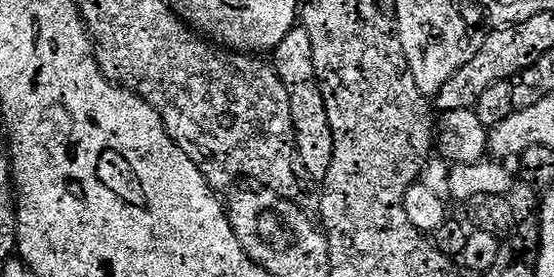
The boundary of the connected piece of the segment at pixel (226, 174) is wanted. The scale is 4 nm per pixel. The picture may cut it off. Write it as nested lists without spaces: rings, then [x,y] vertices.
[[[291,126],[282,132],[282,136],[258,132],[258,142],[240,142],[232,144],[230,150],[214,150],[204,156],[204,162],[196,165],[213,187],[221,188],[227,182],[235,183],[235,178],[251,180],[266,190],[272,190],[292,202],[299,203],[308,194],[308,186],[304,181],[310,178],[308,170],[302,164],[300,153],[296,150],[296,130]]]

